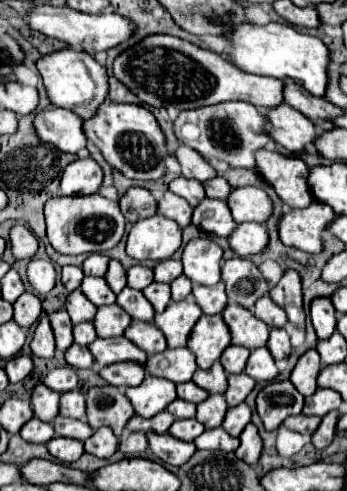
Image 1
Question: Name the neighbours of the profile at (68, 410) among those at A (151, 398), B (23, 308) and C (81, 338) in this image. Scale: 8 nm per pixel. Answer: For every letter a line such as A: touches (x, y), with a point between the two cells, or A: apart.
A: apart
B: apart
C: apart

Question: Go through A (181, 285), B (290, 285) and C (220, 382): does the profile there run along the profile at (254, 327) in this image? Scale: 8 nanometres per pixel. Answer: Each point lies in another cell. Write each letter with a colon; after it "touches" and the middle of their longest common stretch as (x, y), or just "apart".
A: apart
B: apart
C: apart

